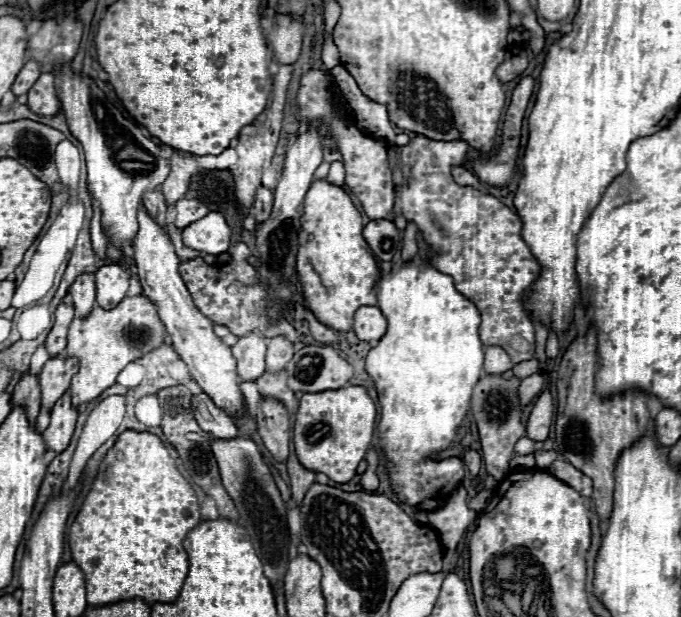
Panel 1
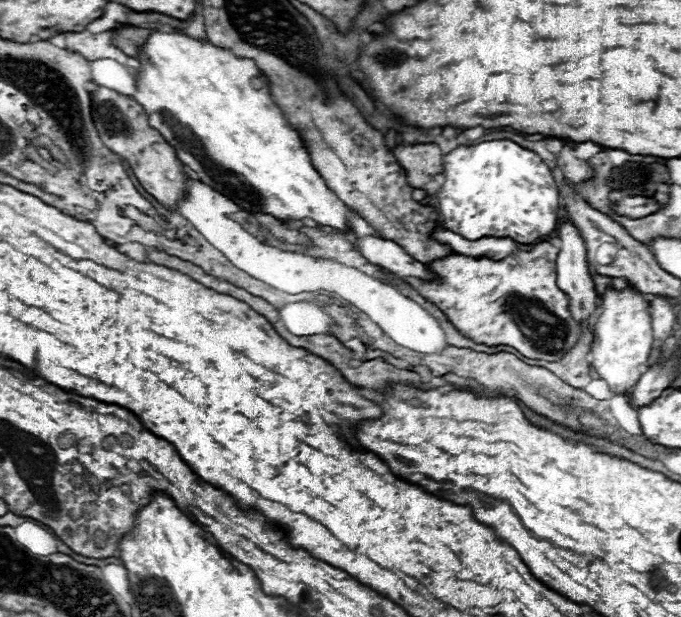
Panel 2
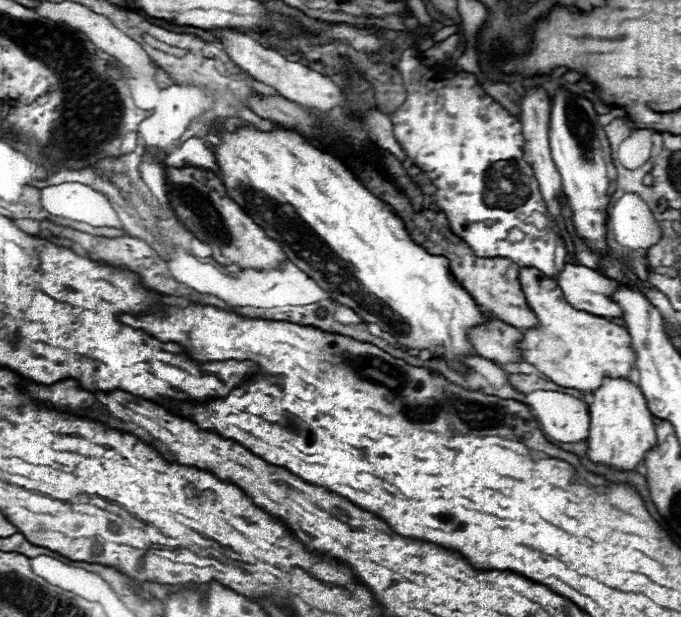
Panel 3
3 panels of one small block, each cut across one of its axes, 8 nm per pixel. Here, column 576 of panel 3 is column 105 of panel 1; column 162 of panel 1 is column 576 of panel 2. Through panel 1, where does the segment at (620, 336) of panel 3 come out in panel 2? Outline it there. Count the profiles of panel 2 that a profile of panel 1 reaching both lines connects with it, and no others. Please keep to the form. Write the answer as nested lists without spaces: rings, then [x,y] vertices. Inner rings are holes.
[[[538,242],[530,250],[518,250],[502,260],[470,258],[470,256],[446,256],[446,260],[434,260],[426,268],[434,274],[432,280],[416,280],[414,288],[420,296],[426,296],[434,306],[438,306],[448,320],[470,340],[486,346],[512,346],[526,358],[534,360],[560,360],[580,338],[580,326],[572,320],[568,312],[568,296],[556,284],[556,258],[560,248],[552,242]]]

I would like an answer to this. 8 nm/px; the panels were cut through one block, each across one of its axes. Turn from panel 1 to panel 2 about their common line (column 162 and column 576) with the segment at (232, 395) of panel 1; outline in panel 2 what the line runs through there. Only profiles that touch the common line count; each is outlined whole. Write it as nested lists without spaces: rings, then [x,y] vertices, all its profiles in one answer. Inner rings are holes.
[[[562,224],[560,228],[560,254],[556,258],[556,270],[558,270],[558,286],[562,288],[562,292],[566,292],[570,304],[570,314],[576,322],[584,324],[592,318],[594,310],[596,310],[596,302],[598,302],[598,294],[596,294],[596,288],[594,288],[594,282],[592,282],[592,272],[590,272],[590,266],[586,262],[586,246],[584,246],[584,240],[578,232],[578,228],[574,224]]]

